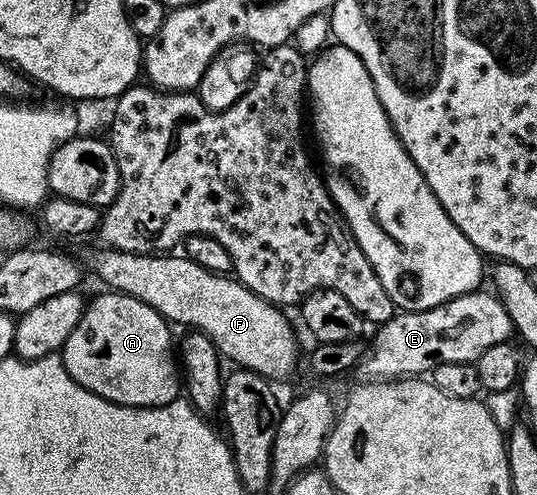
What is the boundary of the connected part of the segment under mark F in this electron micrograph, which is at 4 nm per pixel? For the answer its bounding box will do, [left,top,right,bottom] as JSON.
[93,249,297,381]

